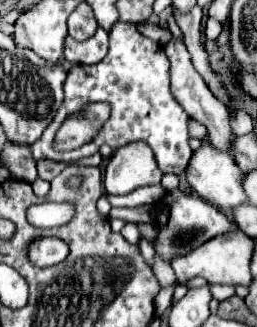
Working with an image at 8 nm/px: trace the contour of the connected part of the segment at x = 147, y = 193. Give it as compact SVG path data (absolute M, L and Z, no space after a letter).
M155 184L155 186L143 186L143 188L137 188L129 194L123 194L123 196L109 196L109 202L111 206L129 206L129 208L135 208L135 206L145 206L145 204L155 204L163 198L165 190L161 184Z

